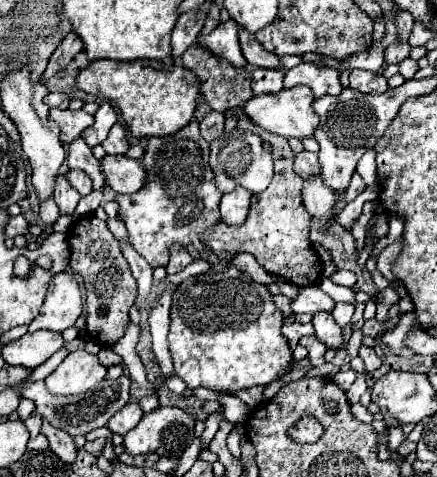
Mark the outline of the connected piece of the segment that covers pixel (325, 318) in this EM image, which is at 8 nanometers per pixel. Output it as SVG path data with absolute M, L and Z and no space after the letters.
M316 313L314 319L314 329L316 329L316 337L330 349L338 349L344 343L342 337L342 327L334 321L334 317L330 313Z

